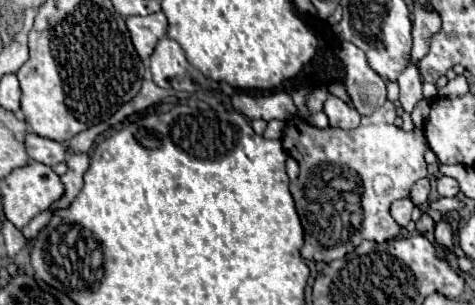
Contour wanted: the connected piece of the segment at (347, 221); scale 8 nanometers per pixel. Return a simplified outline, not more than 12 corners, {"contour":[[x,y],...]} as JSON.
{"contour":[[386,101],[354,131],[286,121],[302,257],[400,233],[428,143]]}

